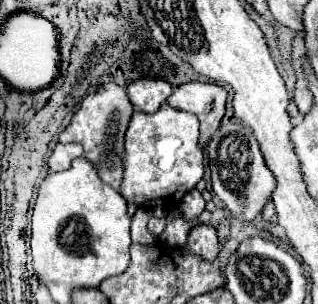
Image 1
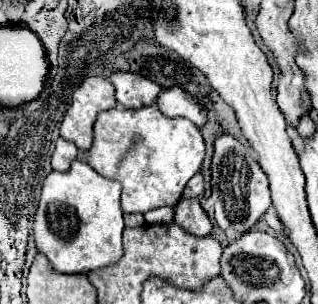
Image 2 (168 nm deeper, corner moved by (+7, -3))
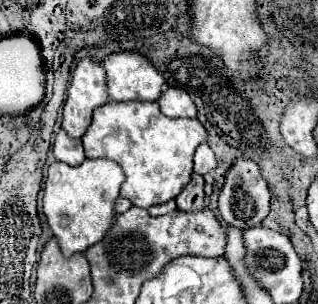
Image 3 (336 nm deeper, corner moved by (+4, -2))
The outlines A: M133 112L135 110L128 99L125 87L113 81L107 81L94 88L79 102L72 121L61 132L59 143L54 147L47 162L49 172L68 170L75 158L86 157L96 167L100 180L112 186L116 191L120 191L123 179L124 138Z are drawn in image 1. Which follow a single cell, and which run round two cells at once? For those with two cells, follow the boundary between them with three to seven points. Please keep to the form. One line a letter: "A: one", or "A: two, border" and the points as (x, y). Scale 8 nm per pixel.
A: two, border (59, 143), (77, 142), (82, 147), (83, 156)

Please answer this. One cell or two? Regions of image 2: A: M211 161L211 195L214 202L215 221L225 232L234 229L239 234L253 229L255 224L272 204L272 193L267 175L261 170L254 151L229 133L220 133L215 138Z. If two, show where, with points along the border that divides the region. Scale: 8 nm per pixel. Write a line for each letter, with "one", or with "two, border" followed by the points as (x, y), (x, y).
A: one

